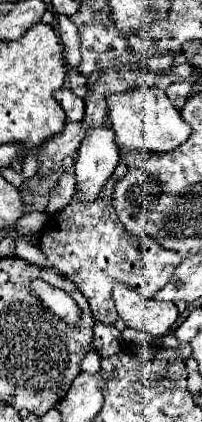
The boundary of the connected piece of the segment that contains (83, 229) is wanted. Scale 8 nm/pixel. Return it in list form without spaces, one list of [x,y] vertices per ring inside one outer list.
[[[119,162],[95,202],[83,202],[77,188],[71,204],[63,206],[57,214],[47,216],[39,236],[39,250],[47,258],[47,268],[55,268],[73,280],[81,294],[87,298],[95,322],[103,324],[113,324],[117,320],[117,310],[111,298],[115,284],[123,282],[135,288],[143,298],[151,298],[157,290],[161,290],[163,284],[167,284],[167,278],[171,278],[175,266],[179,266],[183,260],[181,254],[161,248],[153,238],[139,238],[125,230],[111,204],[113,186],[125,174],[127,166],[125,162]]]

